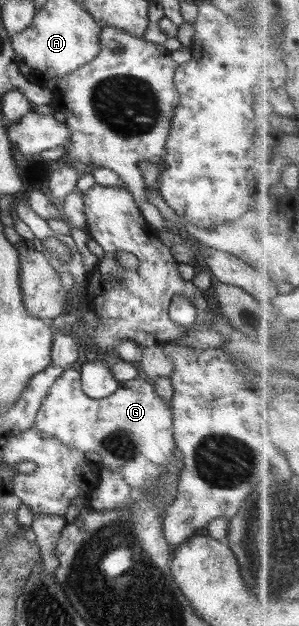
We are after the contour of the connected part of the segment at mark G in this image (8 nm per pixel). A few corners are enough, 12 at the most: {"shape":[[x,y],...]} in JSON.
{"shape":[[77,366],[34,430],[154,491],[177,450],[171,403],[143,376],[100,400]]}

